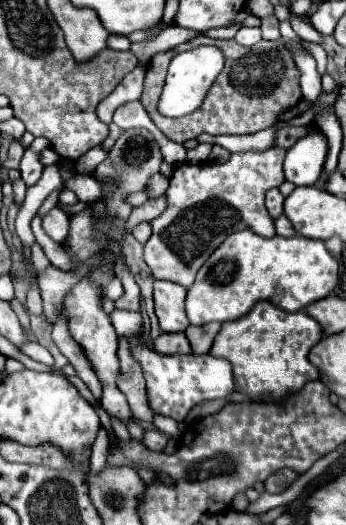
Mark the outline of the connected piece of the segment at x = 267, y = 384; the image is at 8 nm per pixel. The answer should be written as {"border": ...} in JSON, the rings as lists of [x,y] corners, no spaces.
{"border":[[[258,301],[248,315],[222,323],[210,355],[232,363],[236,391],[250,397],[260,397],[266,393],[284,397],[320,377],[318,369],[308,361],[308,351],[322,339],[322,335],[320,323],[308,317],[308,313],[288,313],[270,301]]]}

